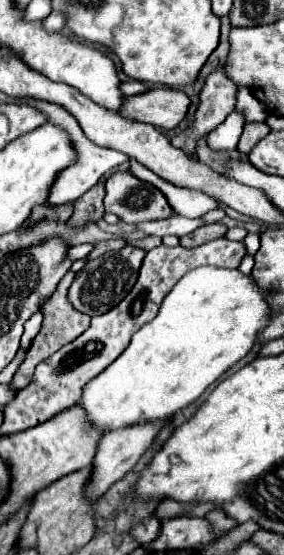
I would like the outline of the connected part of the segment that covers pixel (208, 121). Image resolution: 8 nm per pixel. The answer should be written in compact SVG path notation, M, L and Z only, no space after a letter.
M224 68L212 72L202 88L200 108L196 112L194 124L186 132L174 134L170 138L170 144L194 156L196 140L212 132L236 108L236 94L238 94L238 86L226 76Z

